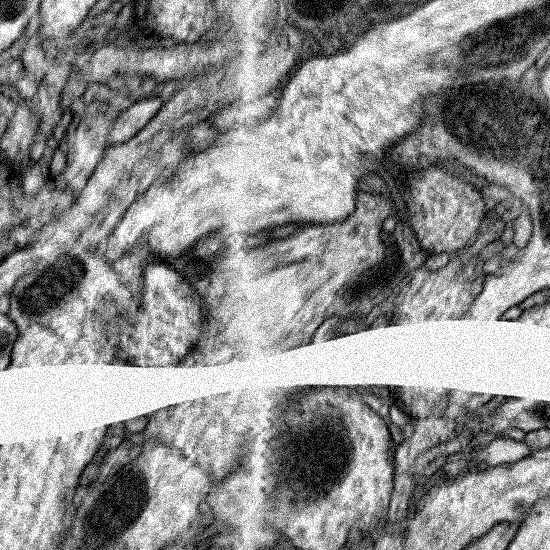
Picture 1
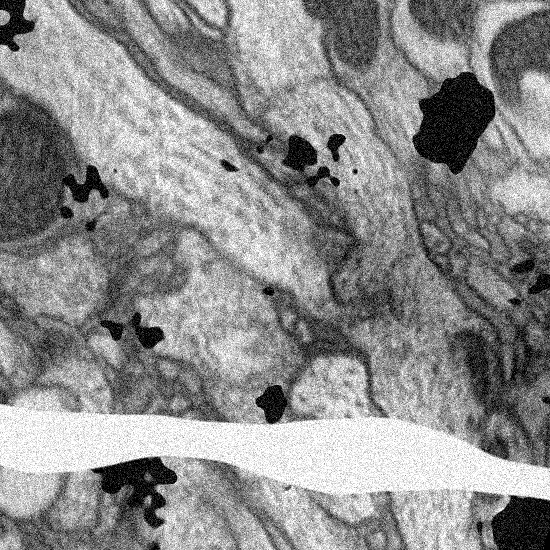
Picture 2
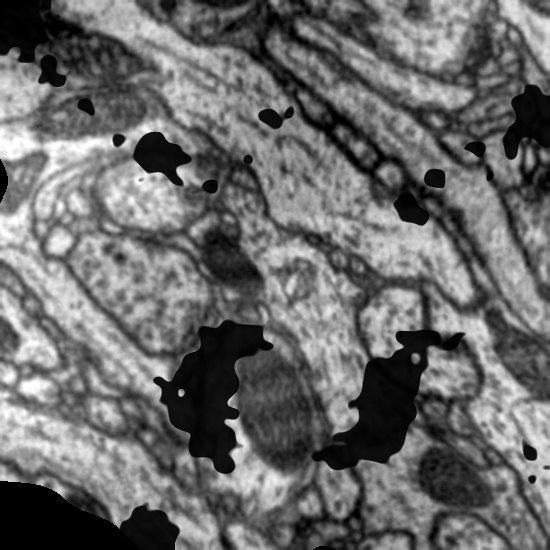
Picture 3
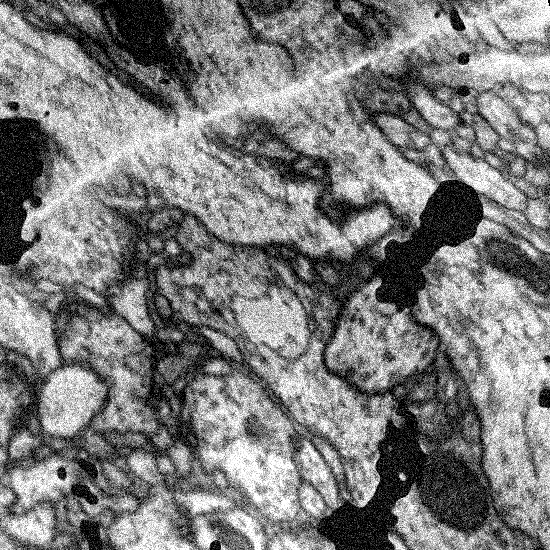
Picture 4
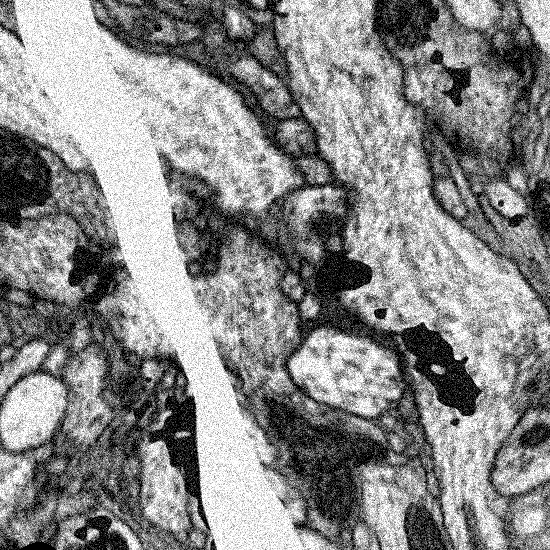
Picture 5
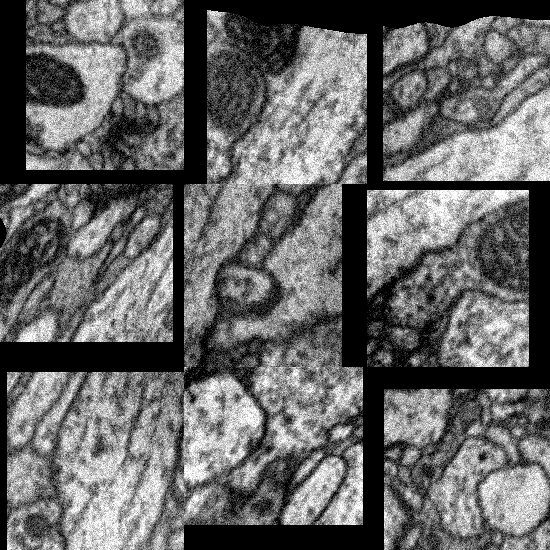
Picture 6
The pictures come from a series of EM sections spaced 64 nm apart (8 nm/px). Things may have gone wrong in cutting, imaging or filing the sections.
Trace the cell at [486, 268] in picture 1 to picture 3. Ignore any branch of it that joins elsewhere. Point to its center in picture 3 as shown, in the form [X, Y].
[59, 243]

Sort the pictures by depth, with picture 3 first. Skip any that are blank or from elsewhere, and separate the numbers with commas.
3, 1, 4, 2, 6, 5

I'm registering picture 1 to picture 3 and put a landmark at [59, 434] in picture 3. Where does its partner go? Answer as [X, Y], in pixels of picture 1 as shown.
[490, 485]

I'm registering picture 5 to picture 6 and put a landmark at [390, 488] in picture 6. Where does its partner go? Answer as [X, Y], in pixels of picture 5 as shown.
[158, 406]

